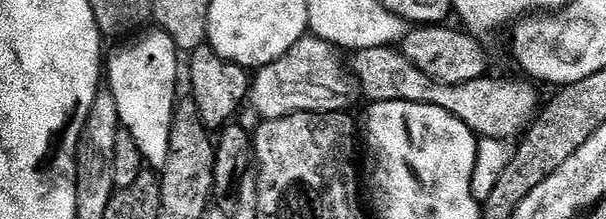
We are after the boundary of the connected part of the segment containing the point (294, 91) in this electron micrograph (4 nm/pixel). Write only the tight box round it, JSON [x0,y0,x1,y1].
[251,35,350,120]

